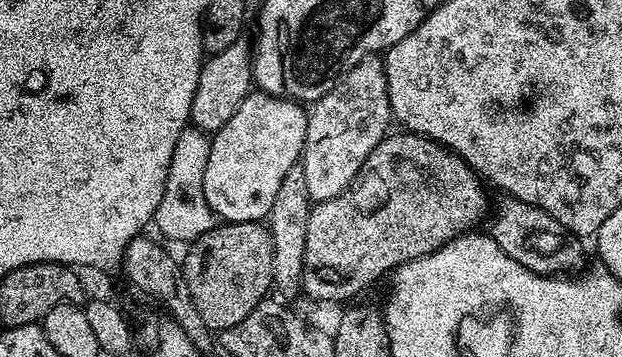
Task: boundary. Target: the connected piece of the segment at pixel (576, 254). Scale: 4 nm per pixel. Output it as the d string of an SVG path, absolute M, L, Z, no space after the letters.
M509 195L501 199L503 201L499 205L497 202L489 218L488 236L494 240L496 247L500 247L500 251L504 251L504 255L516 259L520 267L539 273L541 277L574 275L583 268L581 265L586 261L586 253L582 250L583 242L575 234L569 233L563 225L556 223L556 219L548 215L548 211Z

